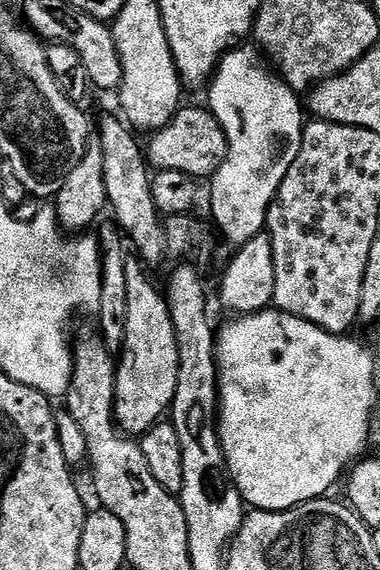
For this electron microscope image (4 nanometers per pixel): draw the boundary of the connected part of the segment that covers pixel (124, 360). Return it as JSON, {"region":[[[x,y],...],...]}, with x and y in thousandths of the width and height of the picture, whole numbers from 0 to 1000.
{"region":[[[374,458],[332,460],[337,556],[334,588],[308,635],[305,682],[300,686],[300,737],[334,763],[387,760],[416,739],[439,730],[458,709],[463,665],[474,644],[474,623],[463,616],[463,581],[453,574],[453,553],[437,537],[424,505],[392,493]]]}

